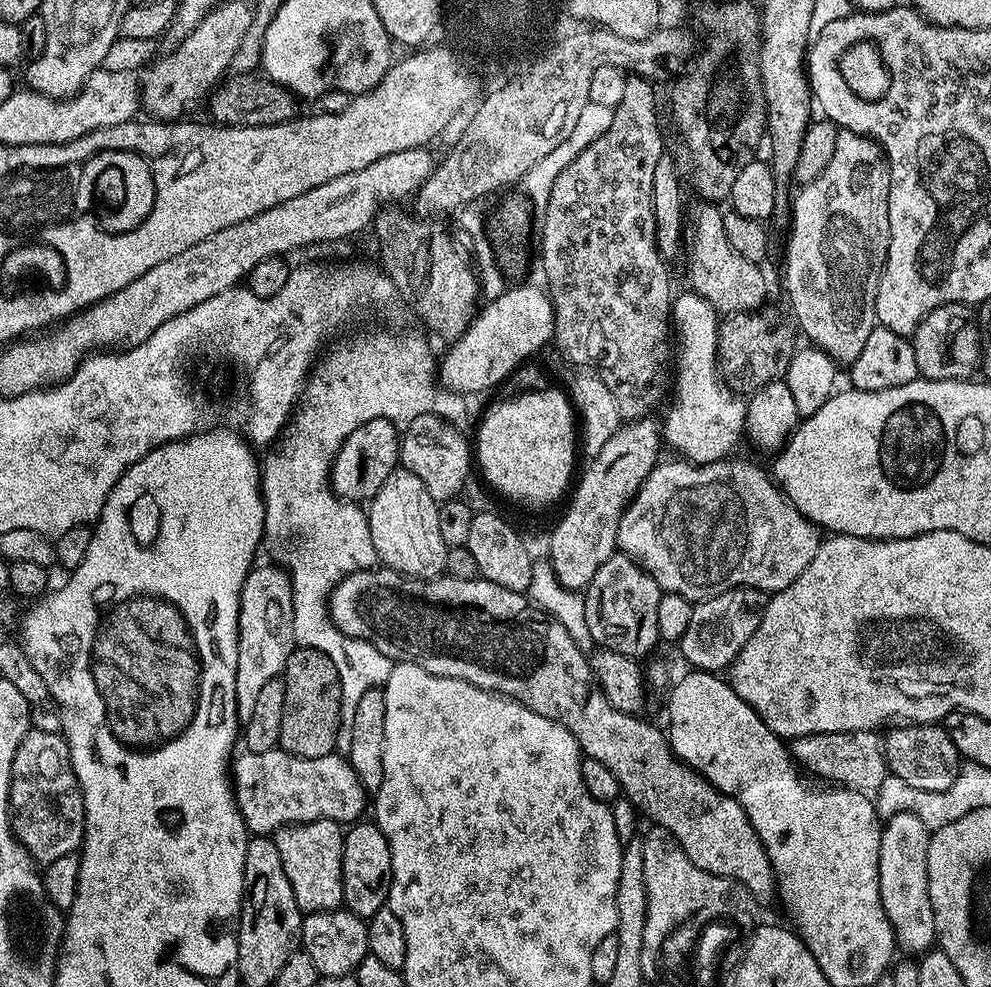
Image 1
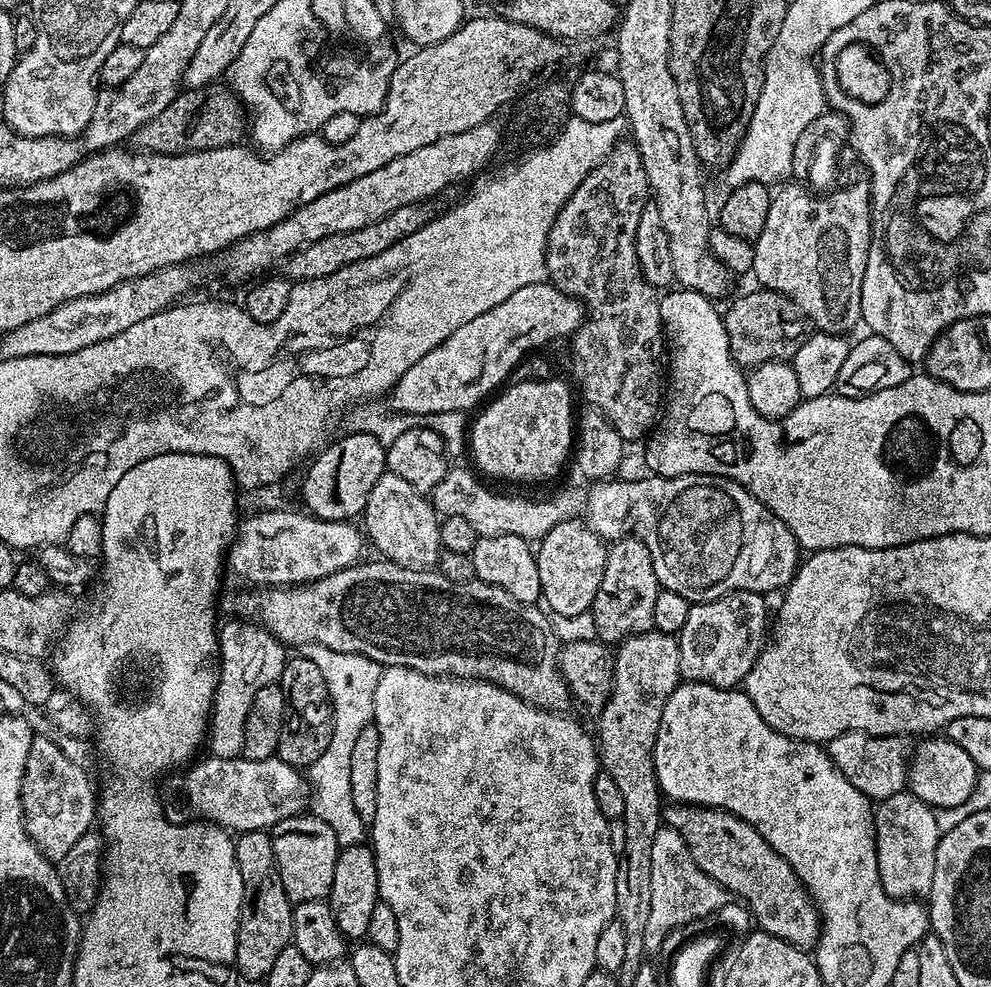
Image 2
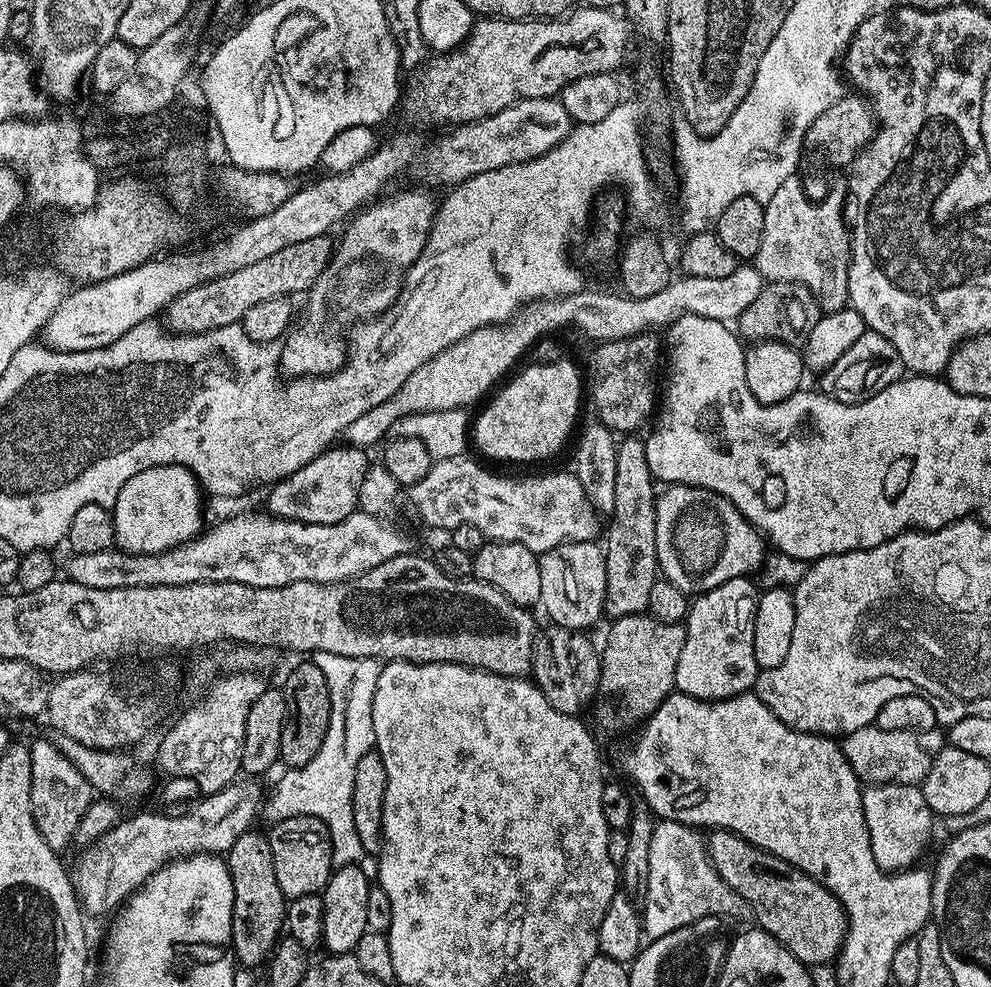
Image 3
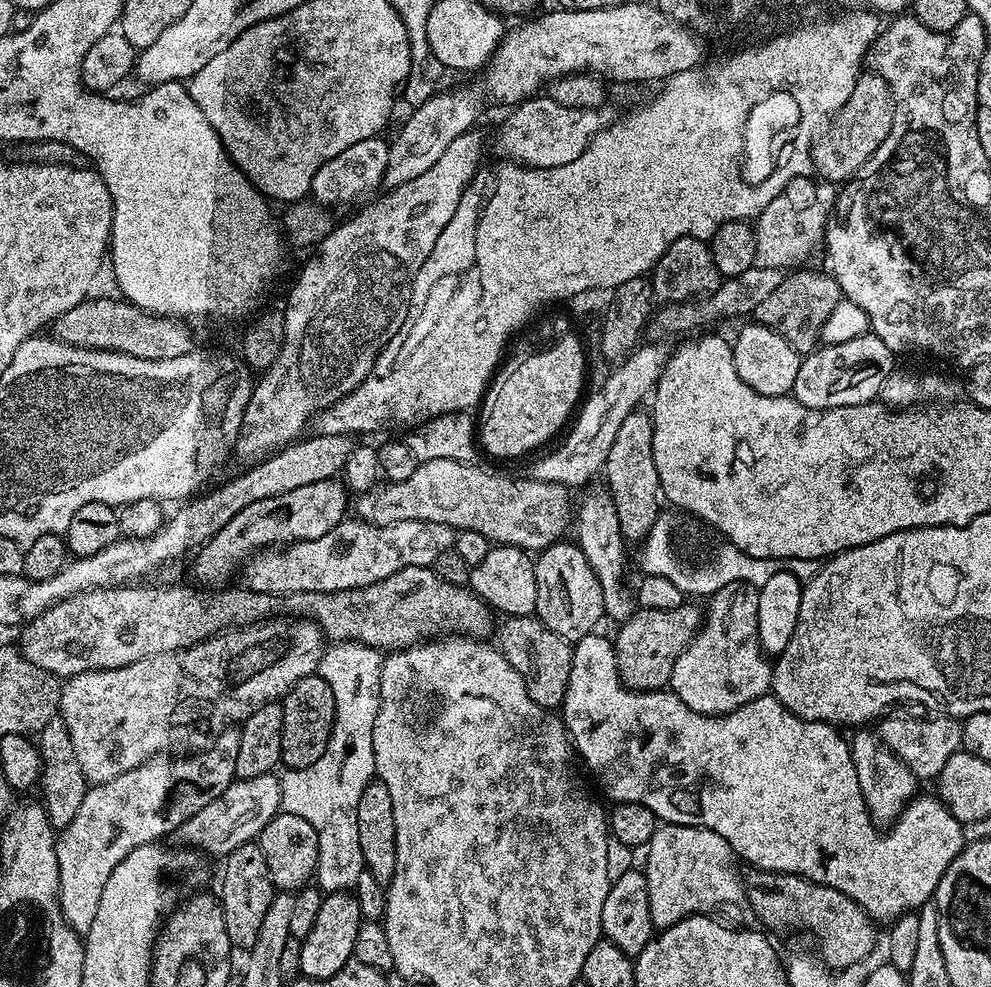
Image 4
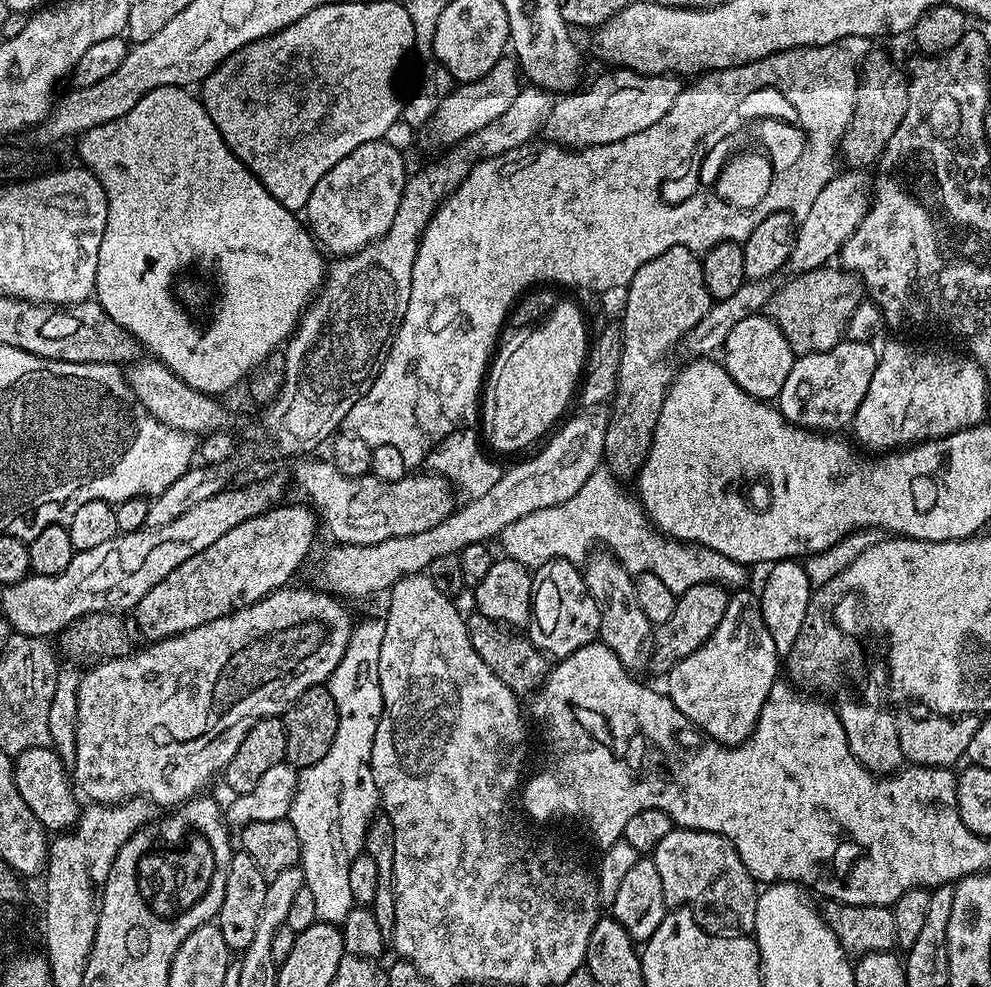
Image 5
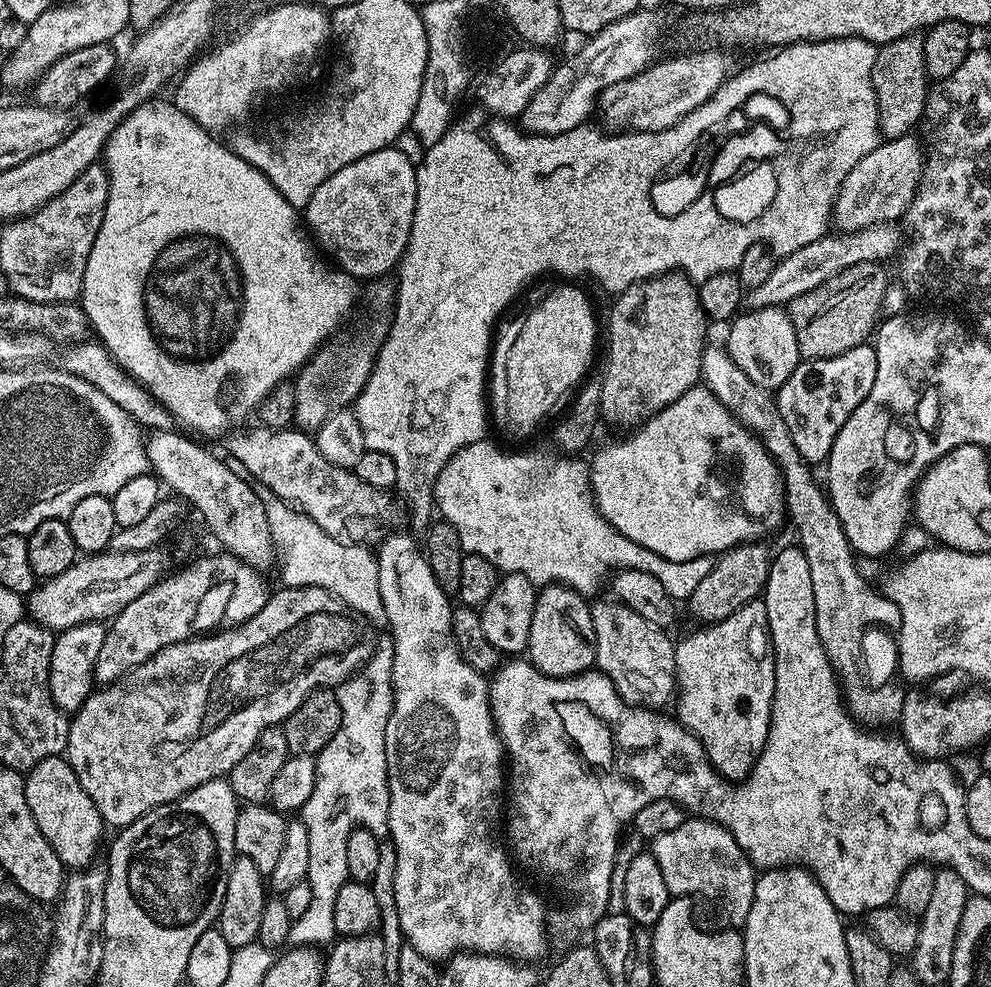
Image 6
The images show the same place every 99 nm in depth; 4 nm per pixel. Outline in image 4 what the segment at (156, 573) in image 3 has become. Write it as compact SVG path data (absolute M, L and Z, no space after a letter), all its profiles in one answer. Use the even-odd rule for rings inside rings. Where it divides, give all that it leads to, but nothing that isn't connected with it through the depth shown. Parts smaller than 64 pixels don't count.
M346 518L322 538L300 540L279 550L257 552L242 568L243 583L255 592L289 596L295 592L338 592L382 582L403 568L435 565L438 554L456 547L457 529L442 522L398 522L390 526Z

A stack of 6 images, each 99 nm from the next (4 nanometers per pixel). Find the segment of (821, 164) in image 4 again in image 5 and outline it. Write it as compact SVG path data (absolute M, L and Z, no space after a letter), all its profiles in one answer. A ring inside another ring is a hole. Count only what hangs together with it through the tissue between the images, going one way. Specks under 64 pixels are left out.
M870 50L860 64L860 85L856 95L856 110L850 122L847 134L840 142L839 155L849 169L868 170L879 161L886 150L890 138L902 120L906 118L908 110L908 78L909 73L900 69L896 60L891 60L884 52Z

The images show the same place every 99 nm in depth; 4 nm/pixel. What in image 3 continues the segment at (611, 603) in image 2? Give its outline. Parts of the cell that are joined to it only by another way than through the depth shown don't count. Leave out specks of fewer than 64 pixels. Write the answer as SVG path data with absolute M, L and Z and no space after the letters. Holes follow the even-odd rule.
M628 434L617 443L616 461L618 470L614 472L614 510L610 514L612 525L608 528L608 544L603 545L604 561L606 562L606 598L604 599L604 610L609 617L618 616L639 616L648 612L648 603L650 602L650 590L654 587L654 582L658 578L658 550L656 549L656 497L658 495L658 484L652 475L650 466L646 462L646 446L644 440L639 435Z

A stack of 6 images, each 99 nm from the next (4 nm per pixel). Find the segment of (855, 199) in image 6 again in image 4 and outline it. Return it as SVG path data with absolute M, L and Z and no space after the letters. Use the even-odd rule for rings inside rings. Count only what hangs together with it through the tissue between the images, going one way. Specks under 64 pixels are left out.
M755 266L746 270L745 273L738 274L737 277L730 277L721 283L714 292L708 293L703 298L686 300L683 302L670 302L663 308L662 312L657 311L650 320L650 332L656 338L672 338L679 332L688 332L691 328L696 328L699 324L708 324L711 320L720 320L723 316L748 316L751 317L758 310L758 305L769 296L778 286L782 286L785 269L765 268Z

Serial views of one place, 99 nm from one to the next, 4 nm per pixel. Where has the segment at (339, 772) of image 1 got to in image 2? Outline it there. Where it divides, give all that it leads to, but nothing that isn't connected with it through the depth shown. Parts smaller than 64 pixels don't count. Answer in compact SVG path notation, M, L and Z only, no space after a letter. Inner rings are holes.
M277 756L270 759L206 758L179 771L170 788L174 792L182 790L192 803L202 804L203 817L227 831L239 834L270 830L278 821L299 815L309 803L307 777Z

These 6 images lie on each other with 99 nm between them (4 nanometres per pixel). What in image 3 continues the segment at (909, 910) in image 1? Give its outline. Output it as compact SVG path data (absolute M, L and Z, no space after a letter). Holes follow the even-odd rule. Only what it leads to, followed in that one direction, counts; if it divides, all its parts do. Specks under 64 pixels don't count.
M874 784L863 789L862 806L866 814L866 830L874 850L874 862L886 872L895 872L911 865L920 852L934 814L924 797L923 787L914 784Z

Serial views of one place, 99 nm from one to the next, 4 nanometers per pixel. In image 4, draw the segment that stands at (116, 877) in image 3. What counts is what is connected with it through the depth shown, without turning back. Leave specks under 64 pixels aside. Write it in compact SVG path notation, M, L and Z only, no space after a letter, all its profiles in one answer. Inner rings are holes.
M272 772L262 774L258 778L235 779L221 796L214 798L214 802L206 802L206 806L202 806L202 810L198 810L198 814L194 814L194 818L182 822L182 826L174 833L175 839L180 839L177 841L181 845L195 848L209 857L227 858L231 852L238 850L238 846L253 843L259 837L261 830L281 811L281 798L280 776Z

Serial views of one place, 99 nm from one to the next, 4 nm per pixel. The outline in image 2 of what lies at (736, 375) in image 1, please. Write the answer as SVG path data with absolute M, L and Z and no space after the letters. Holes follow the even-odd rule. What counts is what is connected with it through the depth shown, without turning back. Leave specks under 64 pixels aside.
M756 291L760 292L748 292L745 296L738 297L733 302L732 309L723 313L726 334L728 335L728 351L731 352L734 362L744 370L751 370L762 362L770 362L771 360L791 361L806 337L805 317L789 296L783 296L781 292Z

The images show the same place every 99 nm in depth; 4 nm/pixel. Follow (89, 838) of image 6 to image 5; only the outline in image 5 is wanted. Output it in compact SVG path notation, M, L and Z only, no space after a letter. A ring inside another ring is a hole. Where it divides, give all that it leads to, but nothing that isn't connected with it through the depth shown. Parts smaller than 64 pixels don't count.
M31 748L18 753L14 758L12 773L18 794L22 794L22 802L30 806L34 818L38 818L42 827L52 834L63 834L71 829L80 817L82 804L76 801L77 789L70 779L69 769L60 761L55 748Z

